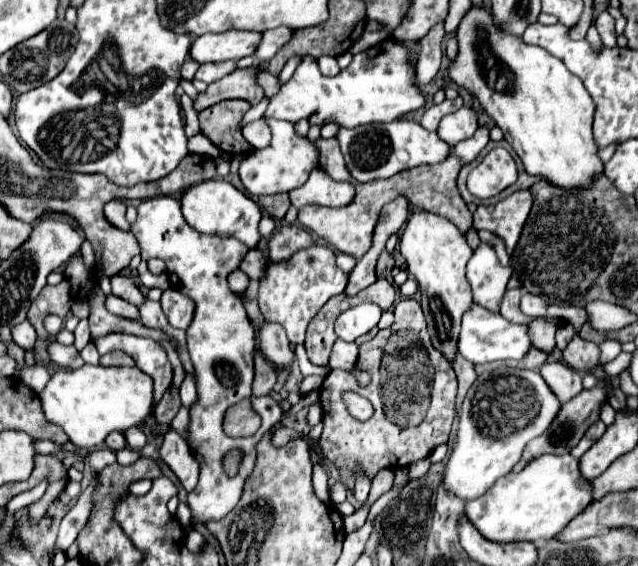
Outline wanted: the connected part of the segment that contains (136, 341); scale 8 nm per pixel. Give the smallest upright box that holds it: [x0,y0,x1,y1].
[94,334,172,402]

